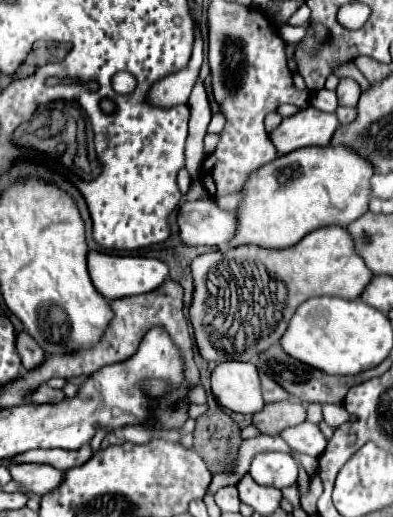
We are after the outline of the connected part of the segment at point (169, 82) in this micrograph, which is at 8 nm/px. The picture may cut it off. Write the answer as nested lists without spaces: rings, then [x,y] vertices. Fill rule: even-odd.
[[[195,28],[195,48],[193,48],[193,56],[189,60],[189,66],[165,76],[163,80],[159,80],[157,84],[153,84],[151,92],[149,92],[149,100],[155,106],[177,106],[177,104],[187,104],[189,94],[199,78],[199,70],[201,70],[201,62],[203,62],[203,40],[199,30]]]

